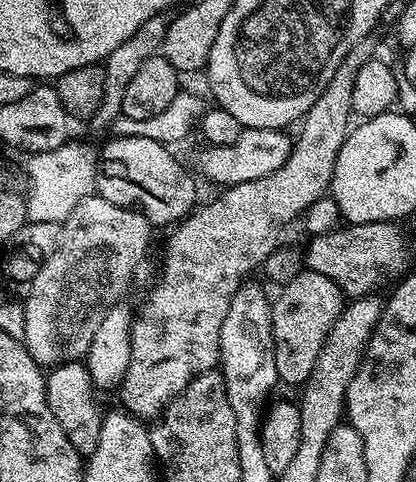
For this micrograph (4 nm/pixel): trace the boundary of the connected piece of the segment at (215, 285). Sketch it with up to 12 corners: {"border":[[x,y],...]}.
{"border":[[362,39],[270,176],[178,222],[135,311],[123,409],[155,419],[220,360],[222,320],[329,193]]}

